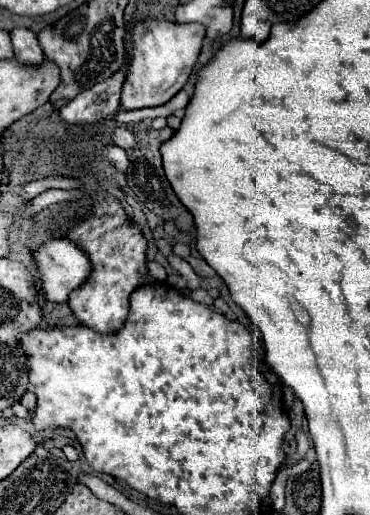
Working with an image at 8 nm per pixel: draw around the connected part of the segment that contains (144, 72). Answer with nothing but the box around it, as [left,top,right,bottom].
[121,18,205,110]

